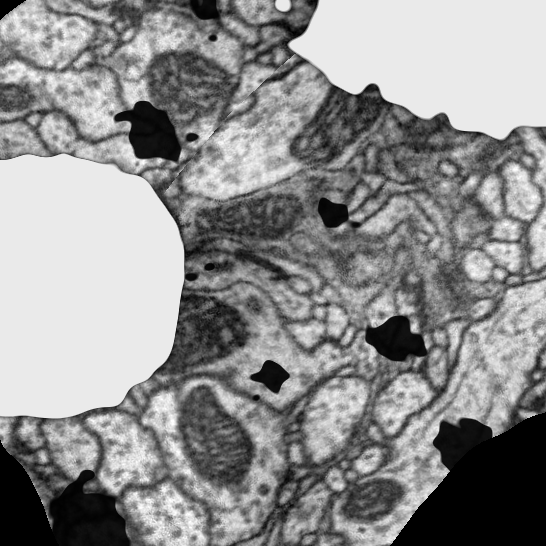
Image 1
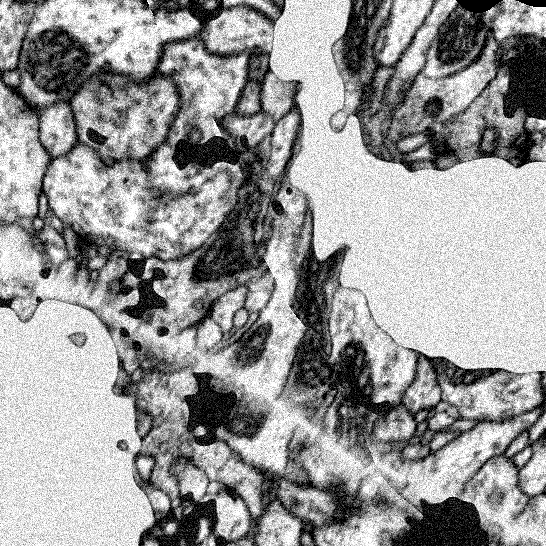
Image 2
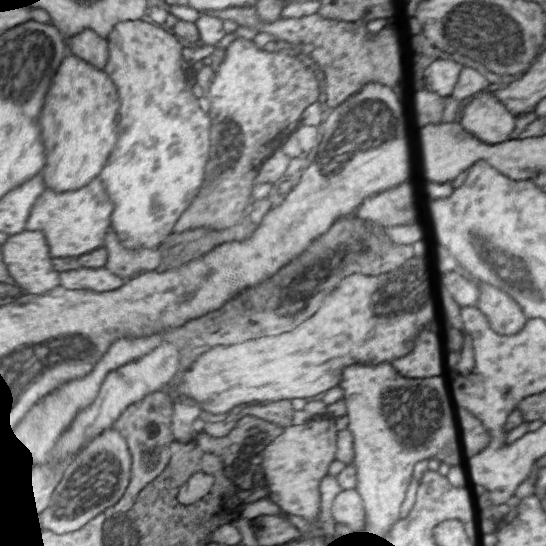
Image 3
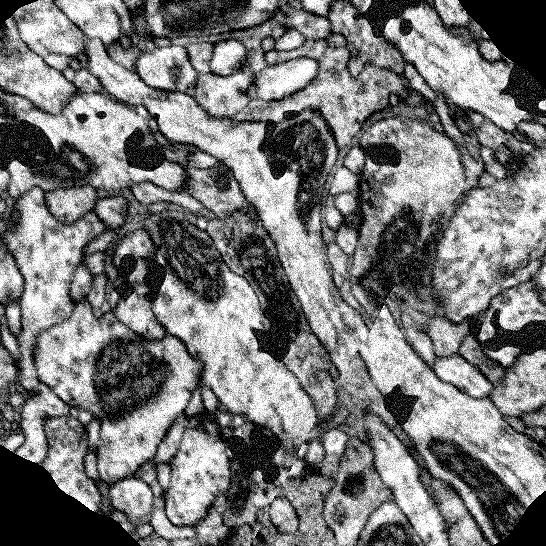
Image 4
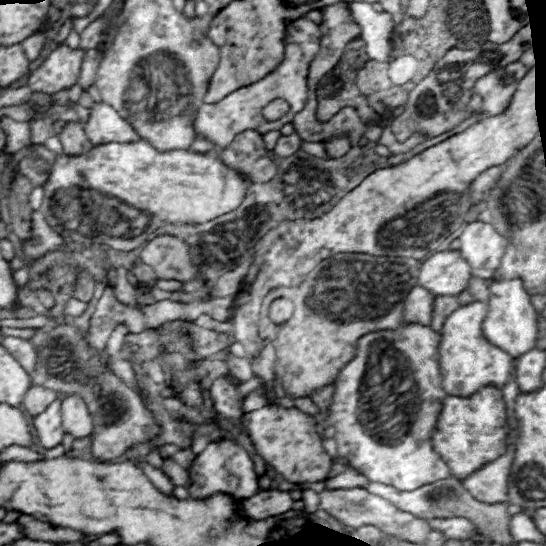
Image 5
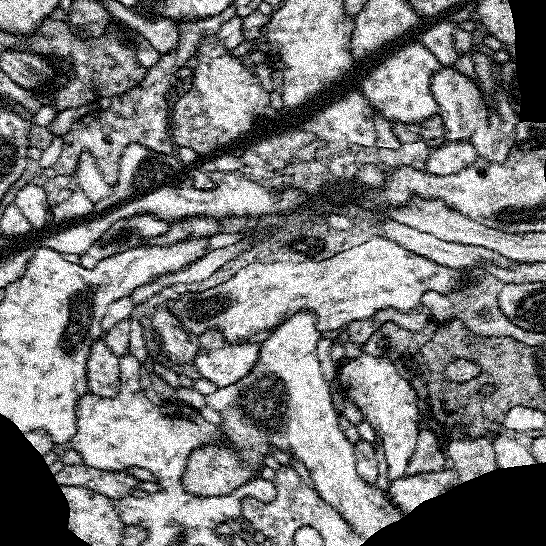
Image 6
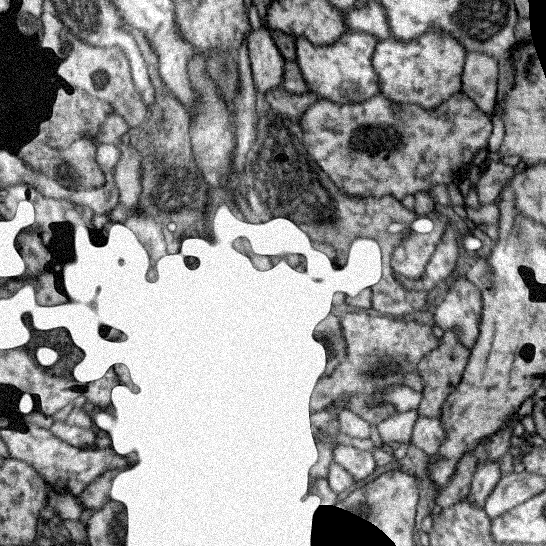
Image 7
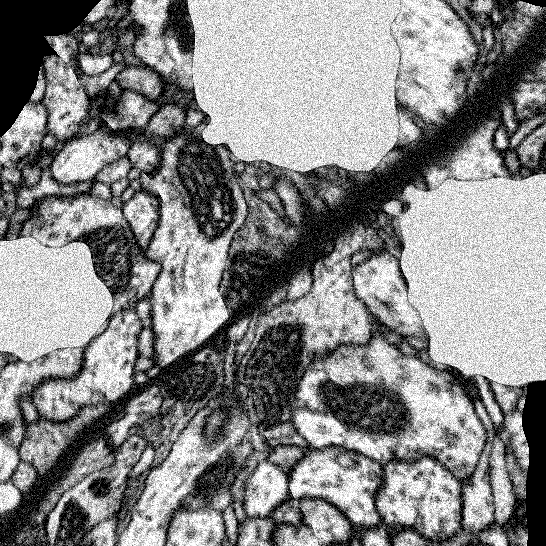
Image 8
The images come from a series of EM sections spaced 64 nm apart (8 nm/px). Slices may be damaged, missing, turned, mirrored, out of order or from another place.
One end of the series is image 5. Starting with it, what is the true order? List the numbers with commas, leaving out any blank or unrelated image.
5, 1, 8, 7, 2, 4, 3, 6

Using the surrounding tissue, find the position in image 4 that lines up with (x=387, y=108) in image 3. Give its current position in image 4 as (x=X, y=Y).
(x=298, y=125)

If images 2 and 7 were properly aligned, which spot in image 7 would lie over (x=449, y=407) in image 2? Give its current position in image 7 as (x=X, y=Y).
(x=78, y=400)

